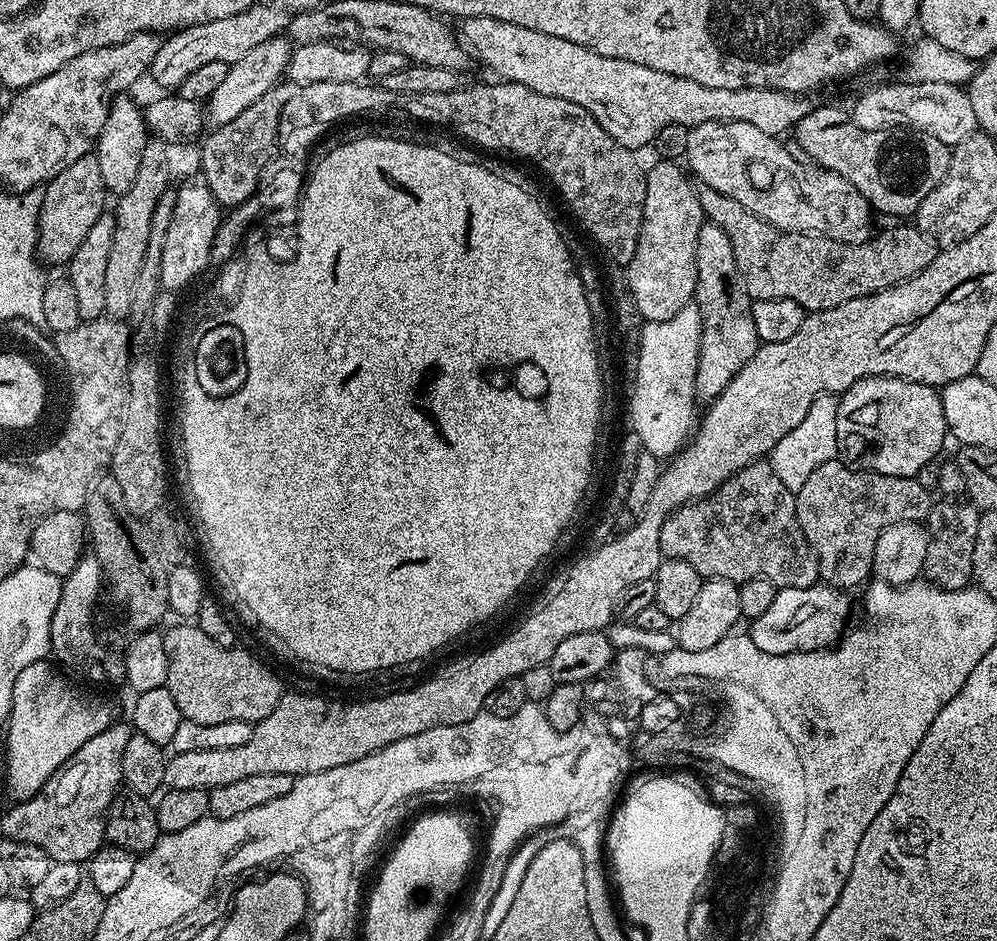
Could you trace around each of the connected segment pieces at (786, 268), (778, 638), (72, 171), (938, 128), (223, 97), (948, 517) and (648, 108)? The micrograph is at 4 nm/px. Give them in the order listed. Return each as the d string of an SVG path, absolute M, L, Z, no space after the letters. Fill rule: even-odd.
M700 186L696 193L705 217L726 230L726 238L730 238L730 247L734 249L734 262L738 266L740 281L752 300L790 298L808 312L821 312L838 306L843 300L869 296L914 278L919 272L926 270L930 262L934 262L938 251L937 244L915 226L888 228L881 236L880 233L873 235L872 239L861 244L843 244L825 236L811 236L809 232L784 232L746 210L742 202L734 202L734 198L726 198L713 188Z
M823 582L805 588L779 589L774 594L774 603L757 620L751 621L750 635L754 646L758 646L758 650L766 650L766 654L783 656L833 647L849 627L848 596L847 591Z
M95 154L78 158L78 162L66 166L62 174L48 181L42 195L44 201L40 207L36 250L39 259L45 265L64 266L74 258L74 250L82 246L90 226L94 226L94 222L98 222L98 218L106 210L106 204L104 204L106 189L103 184L101 167L98 166L98 158Z
M946 82L880 84L857 98L856 105L850 108L850 115L862 130L906 128L930 134L949 146L962 143L978 128L967 91L959 84Z
M281 34L254 46L247 54L242 54L234 63L228 65L226 78L214 90L206 102L206 120L213 129L221 128L226 122L234 122L246 106L254 106L262 94L266 94L285 79L288 63L292 58L293 45L287 35Z
M944 498L933 503L926 521L928 541L926 562L922 573L925 581L946 590L962 590L973 583L974 537L978 534L980 513L980 509L975 504L961 502L956 498Z
M469 16L461 24L464 25L458 28L458 32L471 55L475 59L477 56L490 71L497 72L501 81L530 86L530 90L538 90L538 94L566 98L566 102L578 102L578 106L591 112L602 130L606 130L606 134L610 134L610 138L615 140L620 140L622 136L620 124L632 124L635 120L644 124L649 134L655 134L664 124L672 123L681 124L691 130L697 124L706 122L750 122L750 126L758 126L762 134L780 138L791 133L796 123L806 118L806 114L814 107L813 101L808 101L811 99L807 95L779 92L773 88L722 90L718 86L702 86L702 82L678 78L678 74L662 74L662 70L650 70L650 66L638 66L638 62L626 62L626 58L610 58L586 46L578 46L578 42L566 42L566 38L554 38L554 34L542 34L542 30L526 30L526 26L514 26L514 22L502 22L498 18Z

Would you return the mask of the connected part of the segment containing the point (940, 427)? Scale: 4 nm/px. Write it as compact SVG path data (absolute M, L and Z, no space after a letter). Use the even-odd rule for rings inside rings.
M867 376L854 382L838 400L838 456L845 464L862 472L910 476L915 478L922 466L937 459L944 436L949 435L940 392L931 384L904 380L901 376Z

